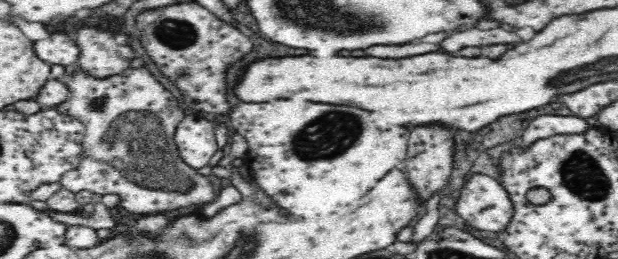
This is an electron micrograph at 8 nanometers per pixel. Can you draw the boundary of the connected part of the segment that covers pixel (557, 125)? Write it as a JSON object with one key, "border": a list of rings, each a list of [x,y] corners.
{"border":[[[538,116],[530,122],[530,126],[524,130],[522,142],[530,144],[532,141],[548,138],[555,134],[582,134],[589,128],[586,119],[579,116]]]}

